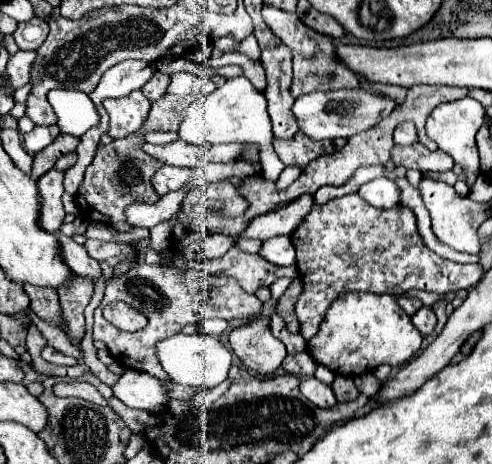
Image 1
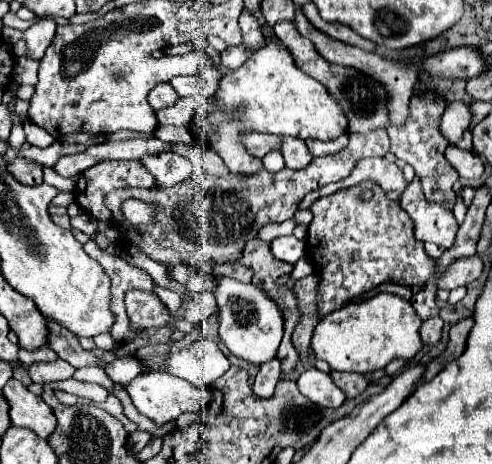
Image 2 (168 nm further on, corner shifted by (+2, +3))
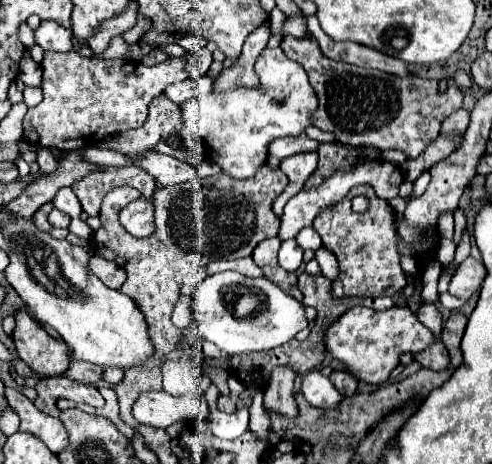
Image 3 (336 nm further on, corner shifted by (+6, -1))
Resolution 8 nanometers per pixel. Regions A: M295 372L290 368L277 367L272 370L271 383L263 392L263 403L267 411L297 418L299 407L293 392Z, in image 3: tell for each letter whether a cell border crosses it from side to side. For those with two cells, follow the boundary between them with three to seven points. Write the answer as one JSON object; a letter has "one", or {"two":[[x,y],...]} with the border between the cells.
{"A":"one"}

